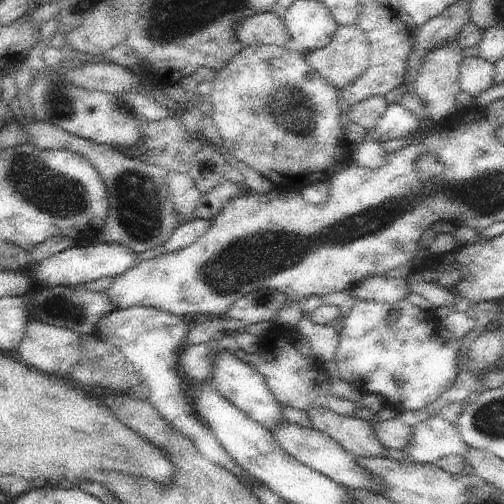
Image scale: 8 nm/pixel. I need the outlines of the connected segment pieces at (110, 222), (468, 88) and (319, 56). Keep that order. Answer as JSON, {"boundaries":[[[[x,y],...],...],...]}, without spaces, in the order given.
{"boundaries":[[[[22,119],[19,122],[19,126],[26,132],[26,141],[36,144],[38,148],[46,150],[70,150],[70,152],[84,156],[84,158],[98,170],[98,174],[102,176],[102,180],[104,180],[104,184],[106,185],[109,200],[107,219],[97,238],[100,242],[104,244],[123,244],[137,255],[142,255],[154,247],[164,245],[170,236],[172,236],[174,229],[181,224],[181,218],[168,194],[166,178],[168,178],[170,171],[165,170],[162,166],[158,166],[152,162],[146,163],[134,156],[128,156],[126,151],[120,152],[117,148],[74,136],[62,130],[62,128],[56,128],[56,126],[50,124],[50,122],[40,122],[40,120],[36,119],[32,120],[32,122],[26,122],[26,120]]],[[[480,56],[464,57],[460,67],[461,91],[481,98],[494,84],[494,64]]],[[[339,26],[336,34],[332,37],[332,42],[324,48],[306,53],[308,64],[319,72],[332,86],[338,90],[348,88],[368,70],[370,58],[370,43],[366,33],[358,26]]]]}

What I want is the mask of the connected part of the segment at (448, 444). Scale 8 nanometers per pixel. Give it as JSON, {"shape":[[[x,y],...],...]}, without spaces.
{"shape":[[[440,415],[431,416],[416,424],[414,436],[404,453],[415,463],[436,464],[448,454],[462,454],[467,444],[462,440],[457,425]]]}

